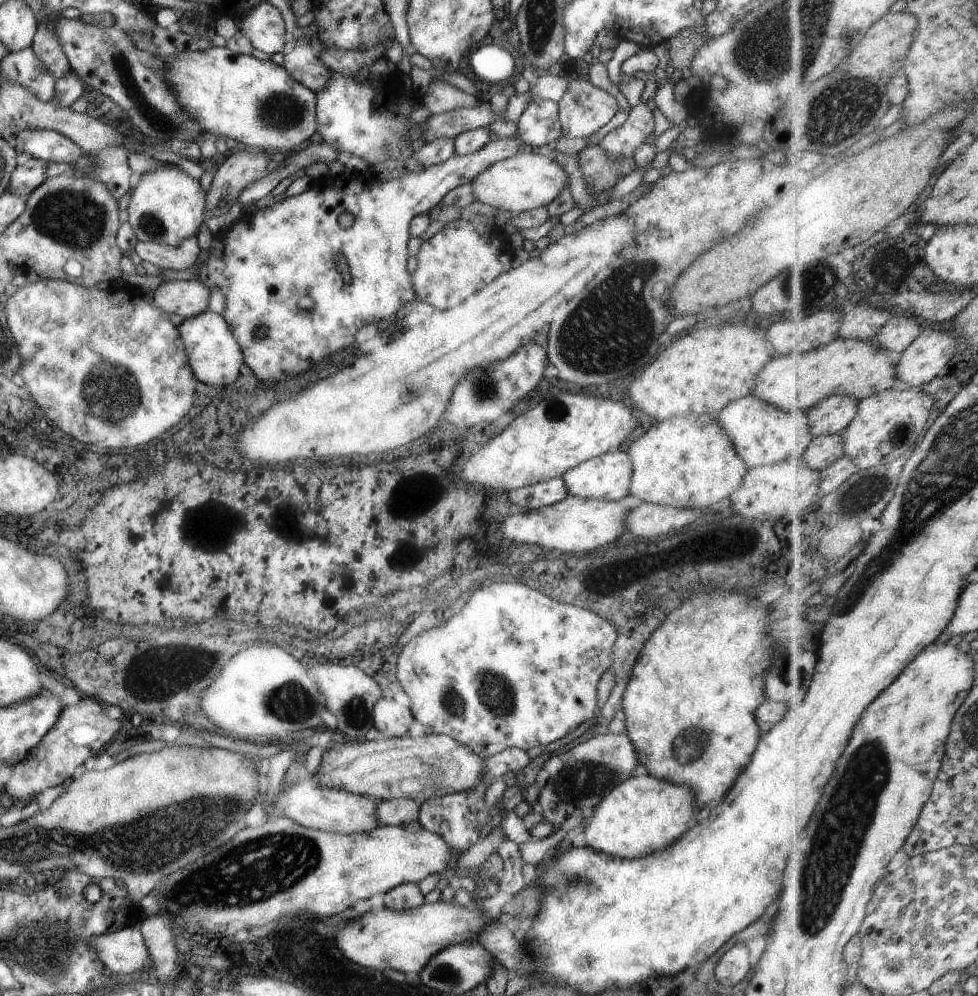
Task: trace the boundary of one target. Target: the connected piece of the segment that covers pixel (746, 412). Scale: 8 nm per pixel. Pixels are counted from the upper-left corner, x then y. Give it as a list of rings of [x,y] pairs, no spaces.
[[[755,396],[739,398],[715,414],[721,428],[727,432],[737,456],[749,466],[773,464],[783,459],[800,459],[815,438],[809,428],[805,411],[781,412],[778,408],[755,400]]]

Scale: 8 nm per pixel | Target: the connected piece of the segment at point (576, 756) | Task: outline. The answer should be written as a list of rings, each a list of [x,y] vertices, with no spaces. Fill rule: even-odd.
[[[625,732],[592,736],[573,746],[563,757],[567,762],[558,772],[558,779],[552,780],[554,789],[561,802],[571,803],[578,808],[595,808],[598,802],[621,781],[631,777],[638,762],[632,742]]]

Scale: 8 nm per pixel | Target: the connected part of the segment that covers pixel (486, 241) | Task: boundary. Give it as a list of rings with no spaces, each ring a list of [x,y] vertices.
[[[461,219],[447,221],[433,236],[425,237],[418,249],[417,265],[411,274],[414,294],[419,301],[440,311],[454,307],[496,276],[507,272],[512,266],[512,254],[513,248],[494,225]]]

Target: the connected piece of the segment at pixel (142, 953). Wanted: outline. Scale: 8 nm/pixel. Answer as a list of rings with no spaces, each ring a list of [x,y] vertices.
[[[130,924],[108,935],[92,936],[87,947],[94,950],[102,965],[111,973],[140,972],[143,977],[151,978],[149,970],[154,964],[139,927],[140,924]]]

